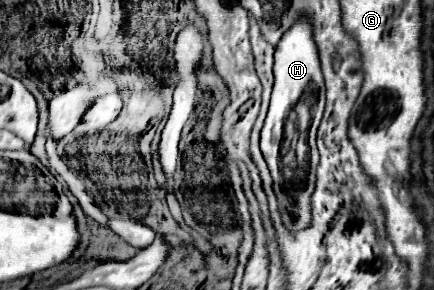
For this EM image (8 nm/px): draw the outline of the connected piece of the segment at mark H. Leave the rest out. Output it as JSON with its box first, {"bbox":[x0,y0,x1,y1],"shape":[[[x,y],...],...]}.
{"bbox":[260,18,326,226],"shape":[[[300,18],[292,26],[292,30],[288,30],[282,36],[280,44],[276,46],[276,54],[274,54],[274,58],[276,58],[276,62],[274,62],[274,90],[272,90],[268,116],[266,116],[262,132],[260,132],[260,150],[262,150],[262,156],[264,156],[264,160],[268,164],[268,170],[270,170],[270,176],[272,176],[272,190],[276,194],[284,226],[290,224],[288,214],[286,214],[288,198],[286,198],[286,194],[280,192],[280,184],[284,182],[282,172],[280,172],[280,144],[282,144],[282,138],[284,138],[284,124],[288,120],[290,110],[296,104],[304,102],[308,92],[312,92],[312,96],[316,100],[316,104],[312,108],[312,122],[320,122],[322,112],[324,112],[324,100],[326,100],[326,96],[324,96],[324,78],[322,78],[322,72],[320,72],[320,62],[318,62],[318,56],[316,56],[316,44],[312,40],[310,30],[312,30],[310,22],[306,18]]]}

